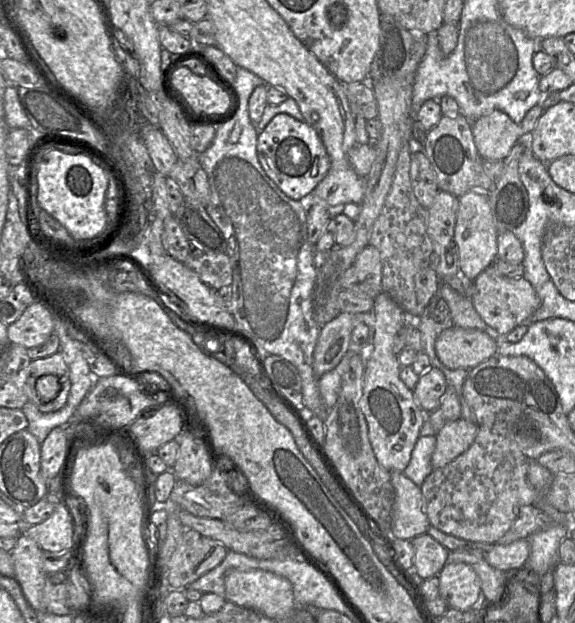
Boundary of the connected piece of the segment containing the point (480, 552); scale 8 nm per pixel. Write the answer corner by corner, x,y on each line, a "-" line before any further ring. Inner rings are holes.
431,524
427,533
449,551
468,551
506,572
515,572
524,567
530,555
528,539
519,539
509,544
469,541
444,533

